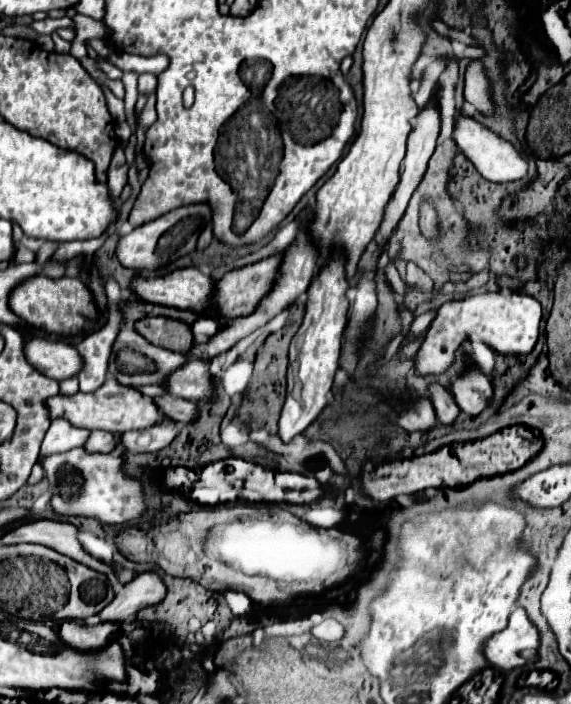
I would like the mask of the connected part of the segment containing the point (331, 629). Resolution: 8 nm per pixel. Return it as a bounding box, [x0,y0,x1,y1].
[313,620,345,642]

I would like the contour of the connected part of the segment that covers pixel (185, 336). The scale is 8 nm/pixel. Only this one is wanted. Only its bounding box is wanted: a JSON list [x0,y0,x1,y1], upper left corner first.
[135,316,193,354]

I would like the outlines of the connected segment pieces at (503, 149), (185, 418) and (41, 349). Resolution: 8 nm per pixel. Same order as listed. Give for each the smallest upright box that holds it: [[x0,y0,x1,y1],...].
[[453,114,529,182],[155,394,199,424],[25,338,83,380]]

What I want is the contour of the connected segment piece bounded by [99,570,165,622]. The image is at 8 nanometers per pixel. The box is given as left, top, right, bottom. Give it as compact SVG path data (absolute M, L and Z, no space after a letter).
M147 570L137 574L129 584L123 584L115 590L115 598L109 606L105 606L99 616L105 622L127 622L133 620L133 614L145 606L153 606L165 598L165 582L155 570Z

